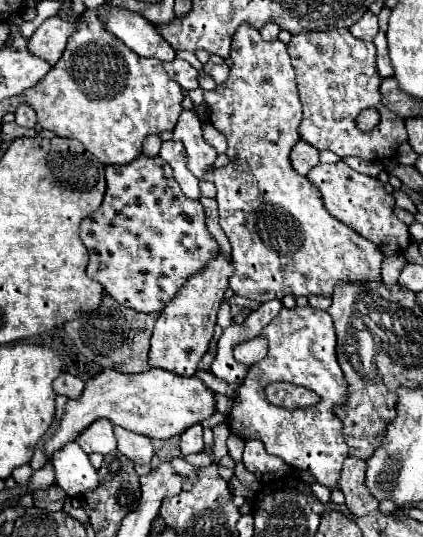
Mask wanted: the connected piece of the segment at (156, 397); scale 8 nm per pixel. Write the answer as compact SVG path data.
M105 368L85 382L85 390L79 398L67 402L59 430L45 444L45 450L51 456L61 446L75 440L77 434L85 430L89 424L93 424L97 418L107 418L115 426L121 426L125 430L165 440L185 432L193 424L199 424L213 414L215 392L205 388L205 384L197 376L185 378L163 368L151 368L141 374L123 374Z

